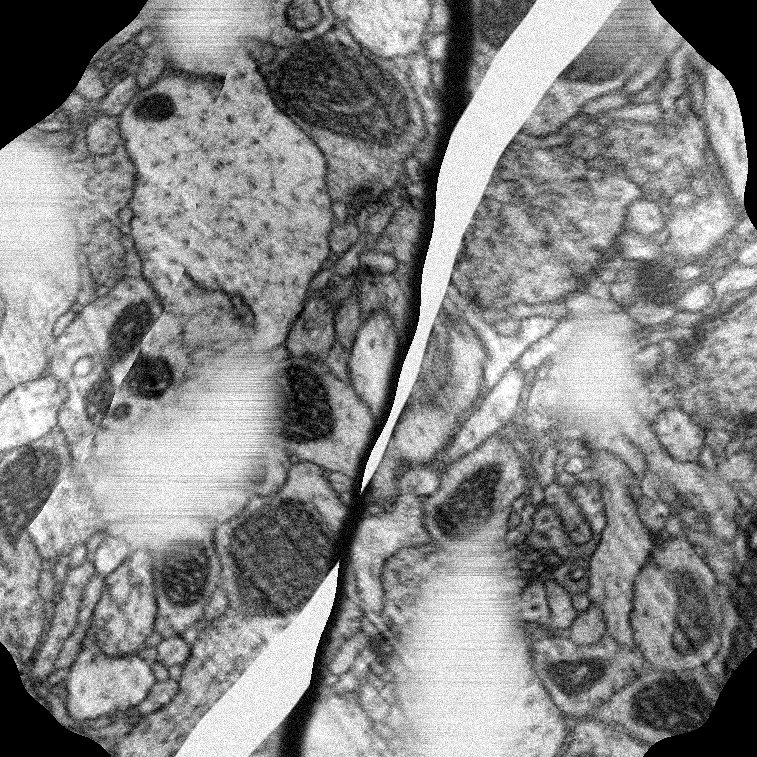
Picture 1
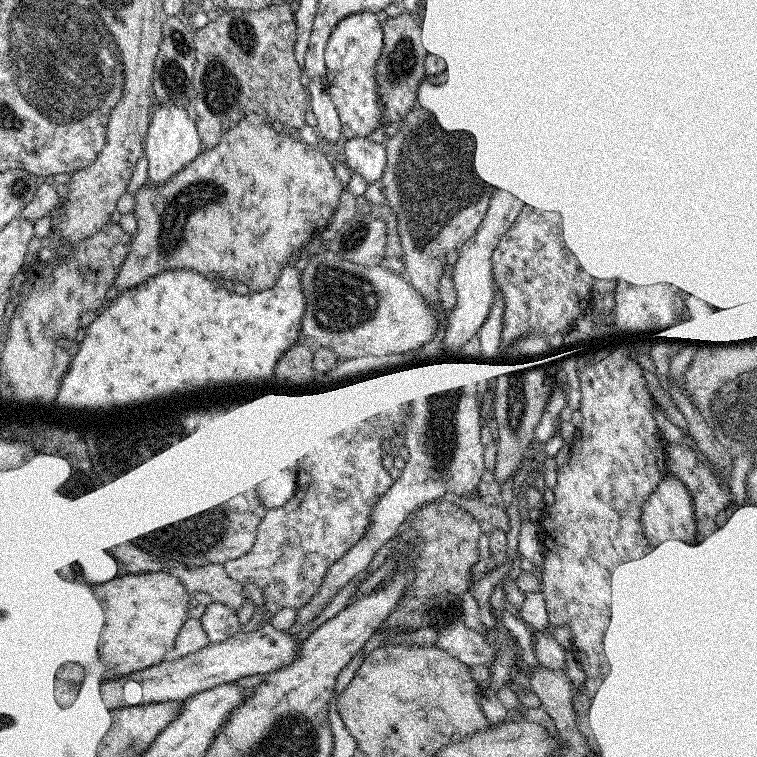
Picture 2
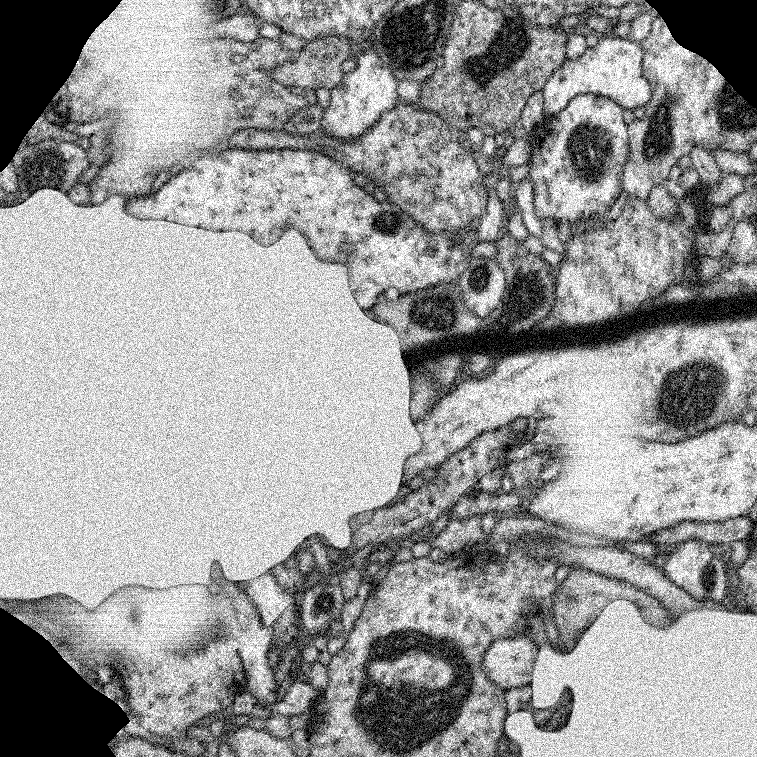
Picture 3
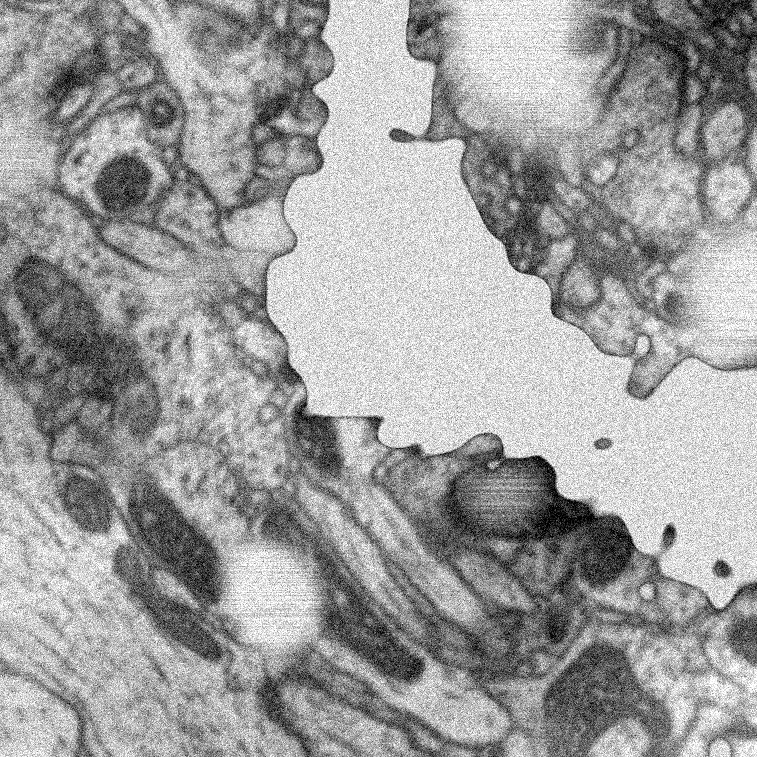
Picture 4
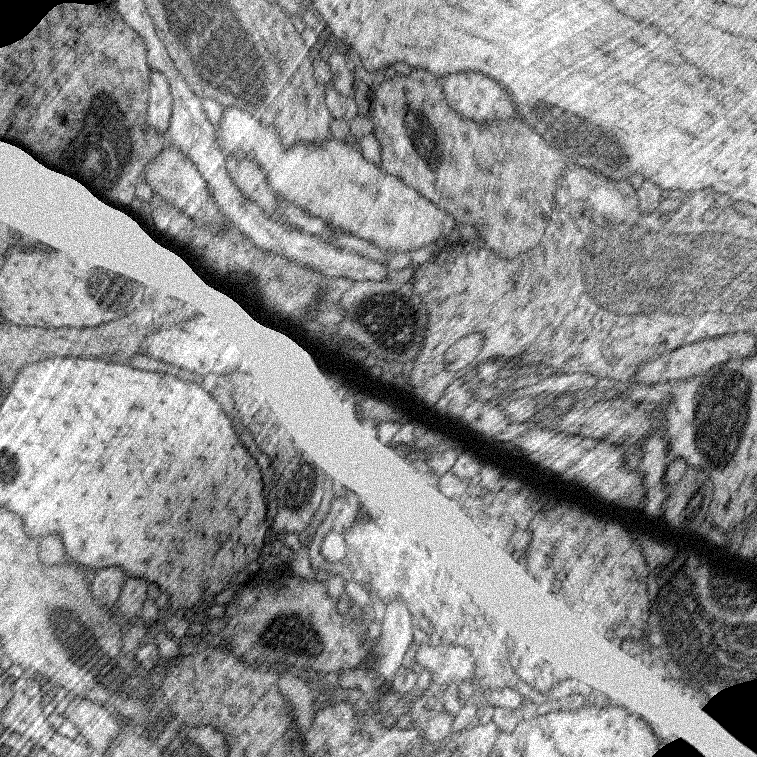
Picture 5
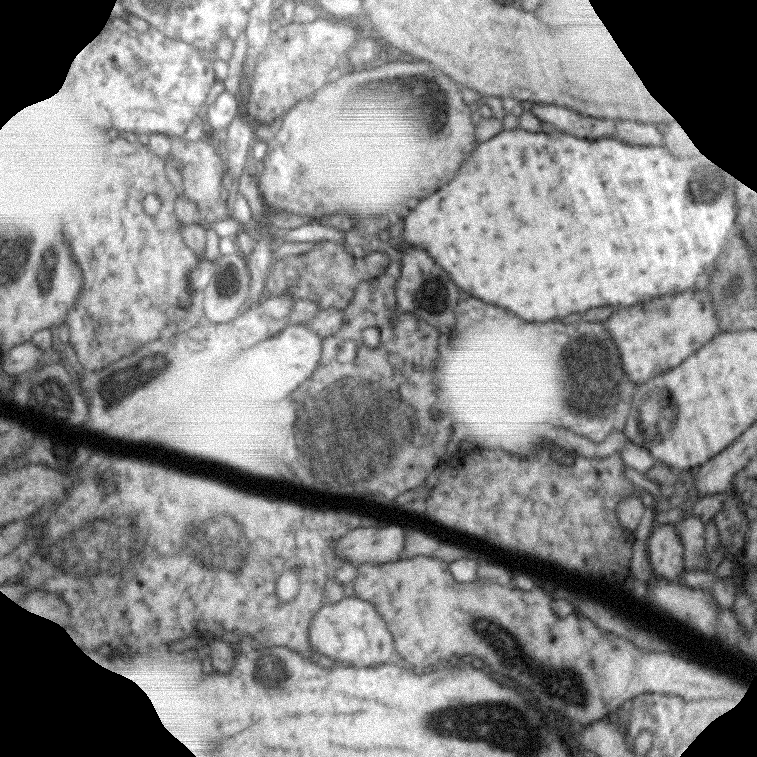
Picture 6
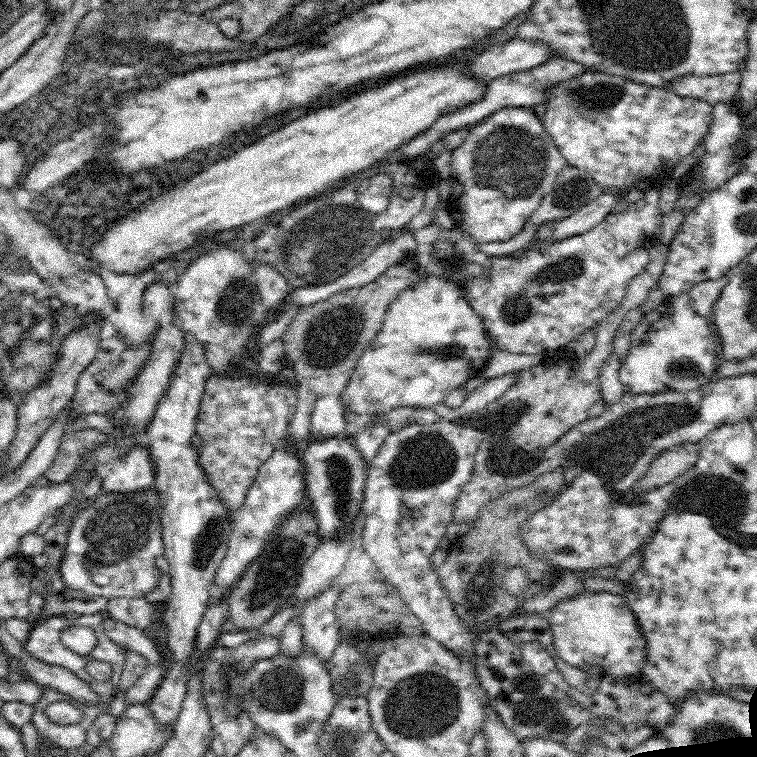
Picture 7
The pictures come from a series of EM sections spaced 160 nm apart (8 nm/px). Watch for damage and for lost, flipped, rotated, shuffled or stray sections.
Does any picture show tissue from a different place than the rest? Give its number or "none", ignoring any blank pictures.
7

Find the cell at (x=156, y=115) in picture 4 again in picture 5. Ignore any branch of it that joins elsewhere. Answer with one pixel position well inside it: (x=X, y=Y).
(x=686, y=503)

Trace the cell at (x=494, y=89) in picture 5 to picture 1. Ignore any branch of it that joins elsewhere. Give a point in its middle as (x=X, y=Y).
(x=681, y=437)

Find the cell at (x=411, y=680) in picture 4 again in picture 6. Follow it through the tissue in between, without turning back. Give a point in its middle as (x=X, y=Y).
(x=358, y=546)

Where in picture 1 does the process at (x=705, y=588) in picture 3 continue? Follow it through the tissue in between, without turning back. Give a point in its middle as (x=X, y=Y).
(x=578, y=676)

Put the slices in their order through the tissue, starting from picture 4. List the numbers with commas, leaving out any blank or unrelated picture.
4, 5, 6, 1, 2, 3

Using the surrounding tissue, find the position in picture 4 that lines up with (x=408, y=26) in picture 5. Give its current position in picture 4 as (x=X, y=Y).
(x=209, y=673)

